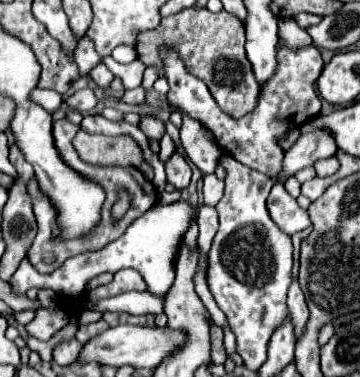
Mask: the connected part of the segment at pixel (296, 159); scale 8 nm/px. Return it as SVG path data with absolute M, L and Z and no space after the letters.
M318 128L316 132L302 134L284 156L284 170L280 176L294 176L298 170L312 166L320 158L330 158L336 152L336 142L330 132Z

